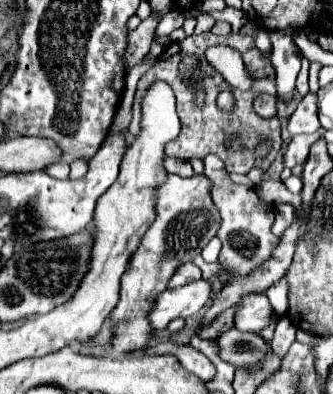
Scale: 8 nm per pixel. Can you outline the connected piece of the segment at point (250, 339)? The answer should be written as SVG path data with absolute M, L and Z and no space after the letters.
M236 328L224 332L222 338L218 338L216 342L220 344L222 358L236 368L256 364L266 352L266 342L258 334L240 332Z

